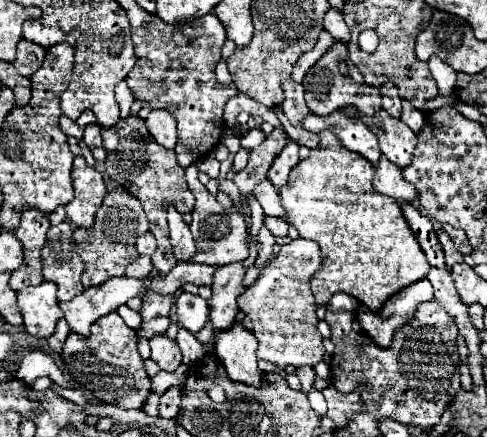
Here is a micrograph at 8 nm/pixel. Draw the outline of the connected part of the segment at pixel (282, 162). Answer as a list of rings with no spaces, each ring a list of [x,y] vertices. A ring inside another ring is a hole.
[[[288,141],[286,143],[286,147],[284,147],[284,151],[274,159],[274,163],[272,163],[272,167],[270,167],[270,171],[268,171],[268,181],[276,187],[276,189],[280,189],[286,181],[288,181],[288,175],[290,175],[290,171],[298,165],[298,143],[294,143],[294,141]]]

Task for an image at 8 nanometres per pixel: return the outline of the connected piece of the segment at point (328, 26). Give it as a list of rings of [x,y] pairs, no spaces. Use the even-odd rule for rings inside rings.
[[[330,9],[330,11],[326,13],[324,29],[326,29],[336,41],[348,45],[348,41],[350,41],[350,31],[348,31],[348,27],[346,27],[346,23],[344,23],[344,19],[342,19],[342,13],[340,13],[338,9]]]

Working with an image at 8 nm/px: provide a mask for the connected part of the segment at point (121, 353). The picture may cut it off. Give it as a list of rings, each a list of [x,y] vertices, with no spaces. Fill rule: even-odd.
[[[114,311],[92,325],[90,337],[70,333],[64,343],[62,361],[68,367],[72,379],[78,383],[78,387],[88,393],[94,393],[96,399],[116,405],[120,409],[142,409],[144,401],[150,395],[150,377],[136,349],[136,341],[136,331],[130,329]]]

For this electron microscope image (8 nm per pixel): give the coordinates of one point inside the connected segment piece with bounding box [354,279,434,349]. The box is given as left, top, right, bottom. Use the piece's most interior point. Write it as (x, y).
(380, 325)

